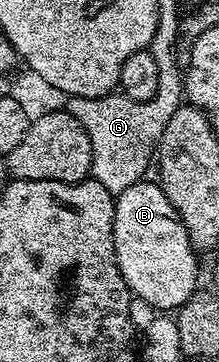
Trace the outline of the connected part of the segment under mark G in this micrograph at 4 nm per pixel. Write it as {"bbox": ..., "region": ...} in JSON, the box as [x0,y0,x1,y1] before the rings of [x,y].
{"bbox":[67,61,183,194],"region":[[[173,61],[165,64],[165,76],[159,76],[159,90],[150,100],[140,104],[124,94],[110,94],[95,100],[88,100],[82,96],[72,97],[68,101],[67,110],[87,130],[87,138],[91,138],[91,150],[93,151],[92,179],[99,181],[107,190],[114,194],[127,190],[127,186],[135,186],[146,179],[151,168],[151,149],[157,139],[163,134],[163,126],[171,122],[171,114],[180,108],[183,103],[183,72],[173,72]]]}

